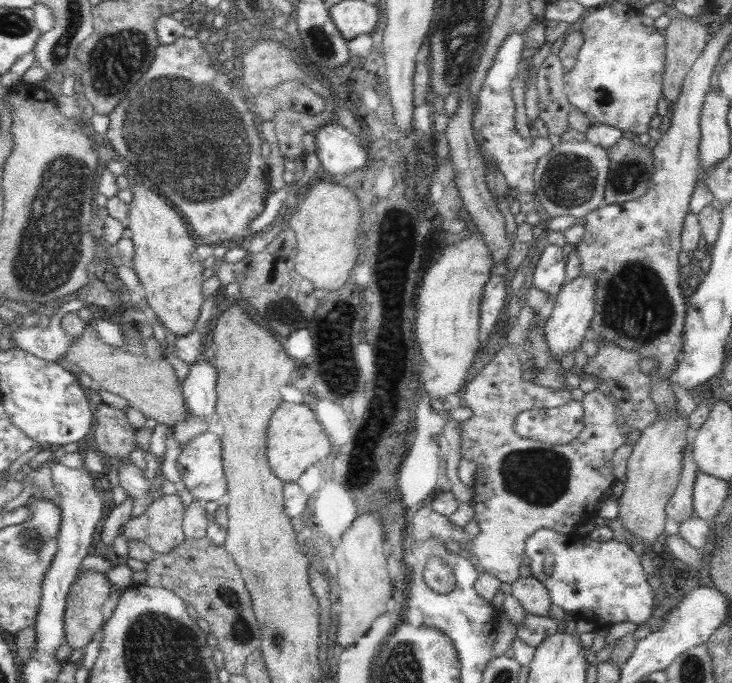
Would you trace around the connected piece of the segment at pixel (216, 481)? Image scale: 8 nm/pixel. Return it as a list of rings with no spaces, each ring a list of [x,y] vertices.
[[[210,431],[194,436],[194,439],[182,447],[177,458],[177,468],[182,476],[182,485],[203,503],[220,500],[228,492],[222,464],[221,438]]]

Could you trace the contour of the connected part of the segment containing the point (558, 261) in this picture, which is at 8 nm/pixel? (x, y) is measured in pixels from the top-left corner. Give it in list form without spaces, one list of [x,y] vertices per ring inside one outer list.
[[[549,244],[542,250],[542,254],[540,254],[537,260],[537,265],[534,266],[534,274],[532,274],[532,279],[534,280],[533,287],[547,293],[548,297],[551,297],[550,300],[557,296],[557,293],[563,286],[563,282],[566,280],[564,254],[562,252],[562,247]]]

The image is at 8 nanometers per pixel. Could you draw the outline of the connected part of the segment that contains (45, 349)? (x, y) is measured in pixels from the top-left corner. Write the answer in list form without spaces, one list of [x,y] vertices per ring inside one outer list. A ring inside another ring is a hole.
[[[53,316],[47,328],[40,329],[22,328],[20,325],[12,333],[11,338],[14,346],[31,352],[36,357],[46,362],[59,362],[72,344],[72,336],[68,336],[60,324],[60,316]]]

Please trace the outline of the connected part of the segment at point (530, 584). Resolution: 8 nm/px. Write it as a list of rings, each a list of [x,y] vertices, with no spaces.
[[[520,576],[511,586],[512,595],[520,601],[527,613],[549,616],[553,602],[546,587],[537,578]]]

